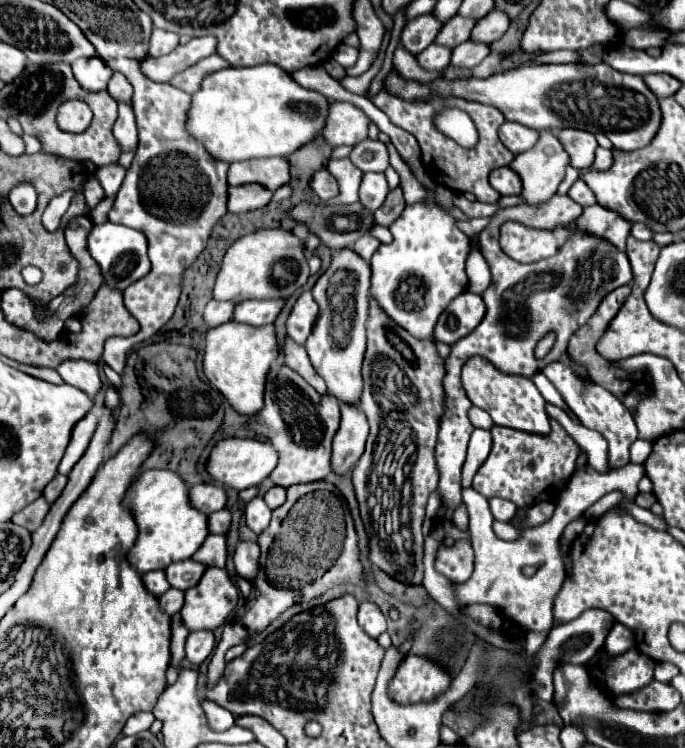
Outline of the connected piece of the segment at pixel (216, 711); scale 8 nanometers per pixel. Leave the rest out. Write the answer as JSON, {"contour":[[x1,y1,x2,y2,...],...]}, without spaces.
{"contour":[[203,701,201,705,203,705,203,711,205,711,205,715,207,715,207,721,209,721,211,729,215,729,215,731,225,731,225,729,229,729,229,727,235,723,233,715,227,713,227,709,223,711,223,707,219,707,219,705,215,705,215,703,209,703,209,701]]}

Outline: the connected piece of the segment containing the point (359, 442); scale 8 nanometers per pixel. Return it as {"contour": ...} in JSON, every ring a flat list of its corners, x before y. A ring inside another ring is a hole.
{"contour":[[339,405,341,427,333,437,331,471,337,475,349,473,365,449,365,439,369,433,367,419,361,409,351,409,351,405]]}

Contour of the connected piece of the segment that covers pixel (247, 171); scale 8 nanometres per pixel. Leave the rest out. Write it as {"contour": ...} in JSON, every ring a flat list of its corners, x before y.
{"contour":[[285,157,235,161,229,167,229,185,261,183,267,189,279,189,289,183,289,161]]}

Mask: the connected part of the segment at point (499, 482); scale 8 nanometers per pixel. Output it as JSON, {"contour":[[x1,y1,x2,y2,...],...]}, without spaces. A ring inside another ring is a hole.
{"contour":[[551,421,549,435,531,435,507,427,493,425,493,449,473,479,473,489,485,497,501,497,513,501,519,509,541,501,555,501,563,485,567,485,579,457,579,445,563,433,561,425]]}

